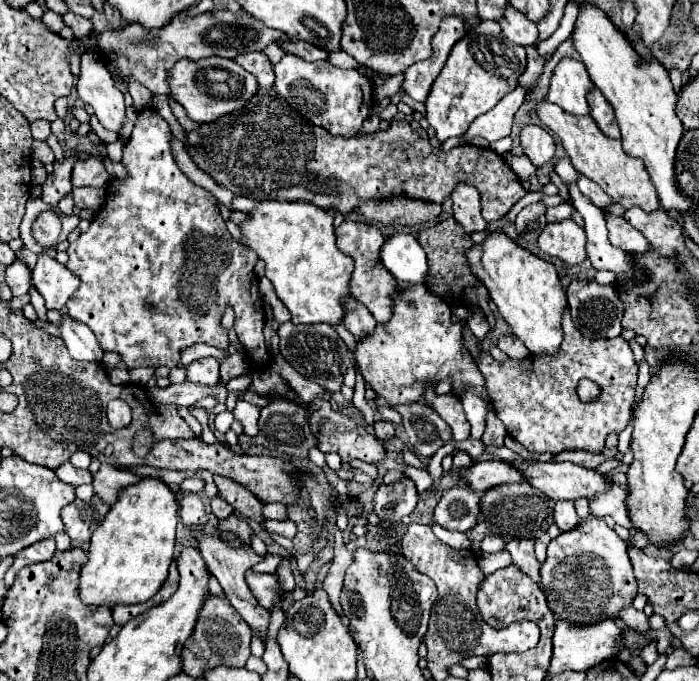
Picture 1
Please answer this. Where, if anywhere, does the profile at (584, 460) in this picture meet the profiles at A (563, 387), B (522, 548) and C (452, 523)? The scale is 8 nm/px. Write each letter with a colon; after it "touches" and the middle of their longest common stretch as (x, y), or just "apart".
A: touches (578, 450)
B: apart
C: apart

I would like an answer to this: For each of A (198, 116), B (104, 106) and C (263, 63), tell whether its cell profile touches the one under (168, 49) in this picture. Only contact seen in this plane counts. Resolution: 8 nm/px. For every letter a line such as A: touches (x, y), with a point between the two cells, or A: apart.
A: touches (192, 60)
B: touches (115, 86)
C: touches (247, 52)

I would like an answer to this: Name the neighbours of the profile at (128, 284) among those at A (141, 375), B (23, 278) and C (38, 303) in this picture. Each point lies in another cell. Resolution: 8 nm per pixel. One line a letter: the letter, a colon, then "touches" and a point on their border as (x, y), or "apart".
A: touches (143, 366)
B: apart
C: apart

